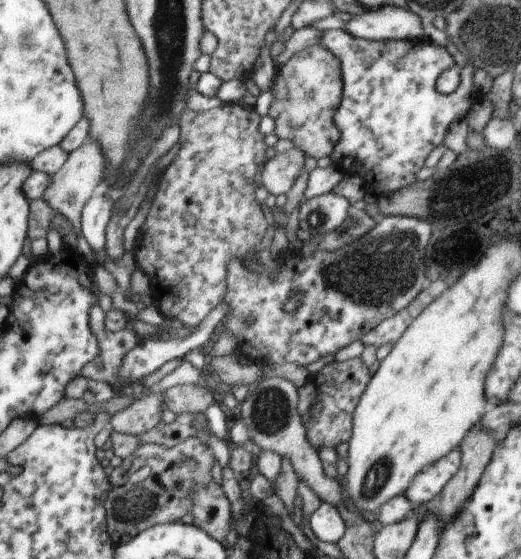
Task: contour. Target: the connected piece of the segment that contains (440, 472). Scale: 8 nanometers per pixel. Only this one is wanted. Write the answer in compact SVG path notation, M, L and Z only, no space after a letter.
M458 446L448 456L444 456L442 460L430 464L420 474L416 474L416 478L412 480L412 484L408 486L404 496L412 502L412 506L428 504L430 500L434 500L434 496L438 496L442 492L442 488L458 472L460 464L462 464L462 452Z

